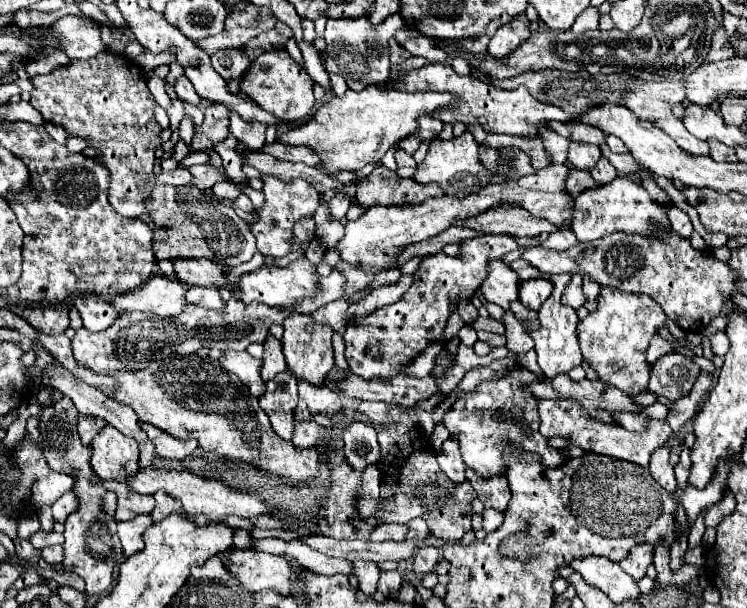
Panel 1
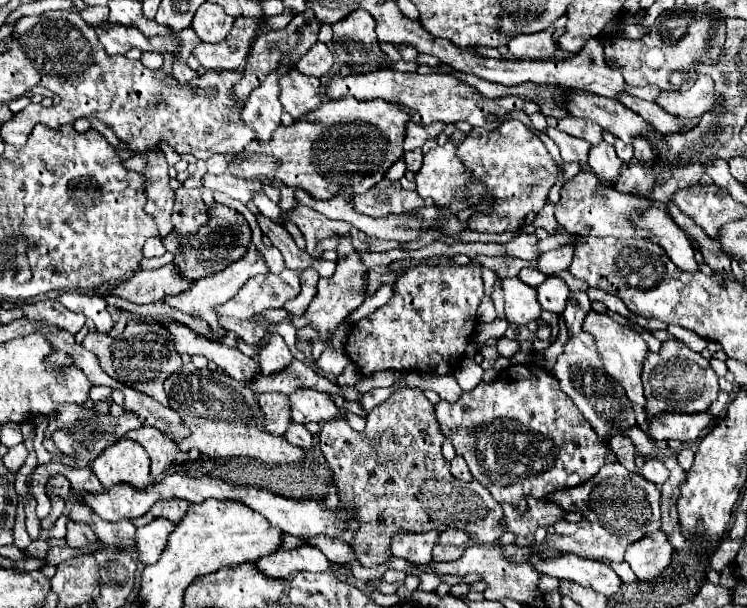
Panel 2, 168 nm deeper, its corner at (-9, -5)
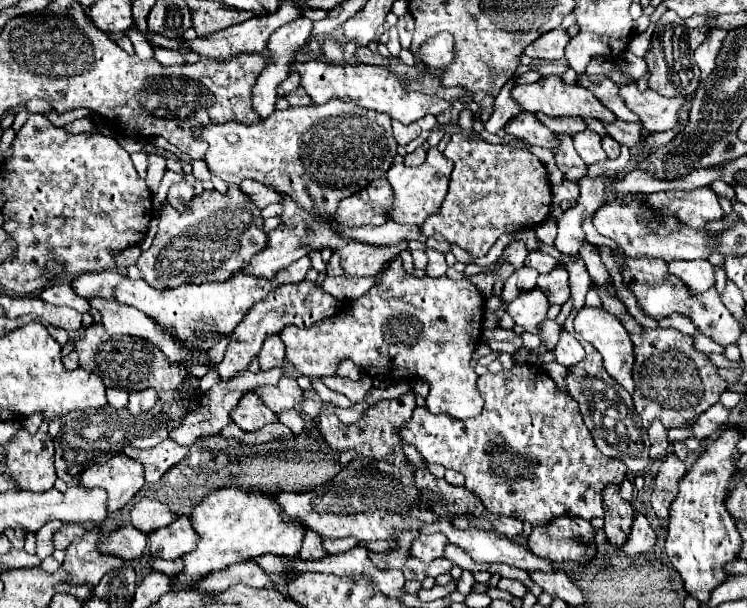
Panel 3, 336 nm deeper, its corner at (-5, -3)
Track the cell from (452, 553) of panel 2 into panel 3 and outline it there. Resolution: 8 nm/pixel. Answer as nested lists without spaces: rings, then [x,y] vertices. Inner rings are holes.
[[[446,544],[446,550],[444,550],[444,558],[448,558],[450,562],[454,562],[456,566],[460,566],[462,570],[468,570],[468,572],[478,572],[478,570],[486,570],[486,564],[478,564],[470,558],[470,554],[454,544]]]

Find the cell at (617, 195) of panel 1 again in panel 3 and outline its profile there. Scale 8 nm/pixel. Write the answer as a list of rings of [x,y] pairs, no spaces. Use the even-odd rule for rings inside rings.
[[[672,260],[668,262],[670,274],[684,280],[694,292],[704,292],[714,284],[714,268],[706,260]]]

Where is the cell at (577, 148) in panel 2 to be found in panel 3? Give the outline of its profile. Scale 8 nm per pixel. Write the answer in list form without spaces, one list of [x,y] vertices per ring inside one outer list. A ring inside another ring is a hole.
[[[522,112],[516,118],[512,118],[510,124],[506,126],[506,132],[524,138],[530,144],[544,146],[544,148],[548,148],[552,152],[556,152],[558,146],[560,146],[558,136],[554,132],[550,132],[532,112]]]

